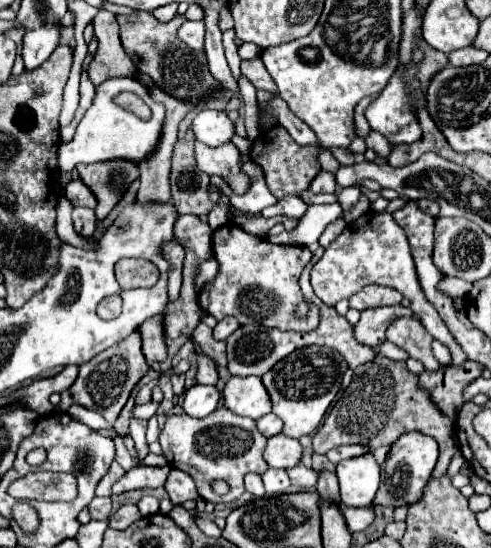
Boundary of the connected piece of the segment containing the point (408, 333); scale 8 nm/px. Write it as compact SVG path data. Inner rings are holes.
M396 318L386 328L386 338L406 350L412 358L420 360L426 370L440 368L438 360L432 354L432 336L426 332L426 328L416 322L414 318Z

